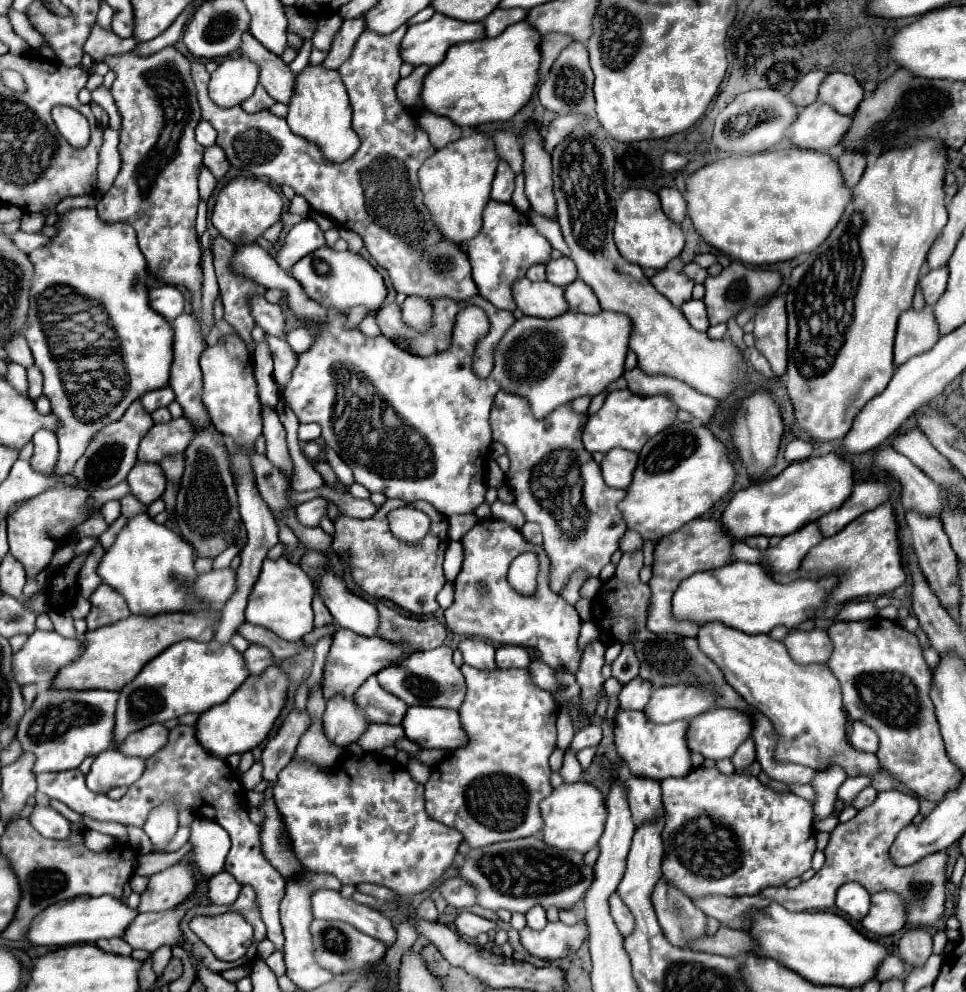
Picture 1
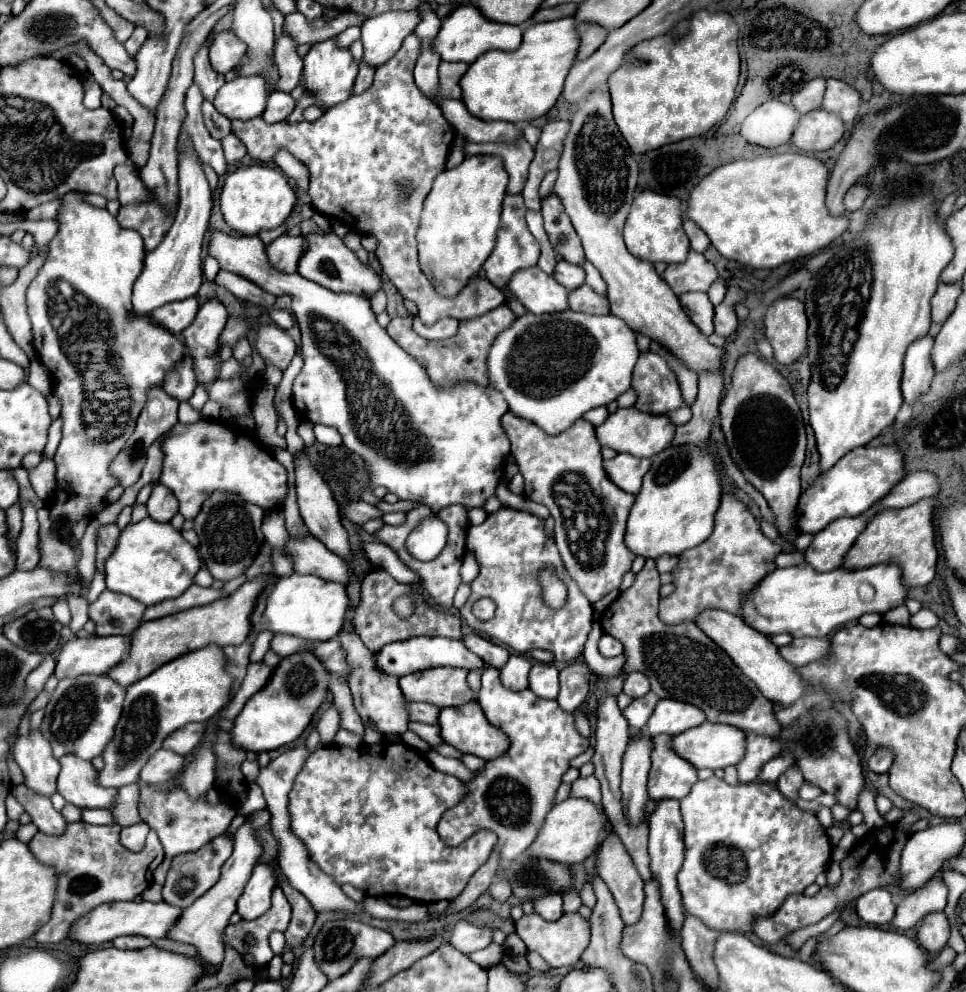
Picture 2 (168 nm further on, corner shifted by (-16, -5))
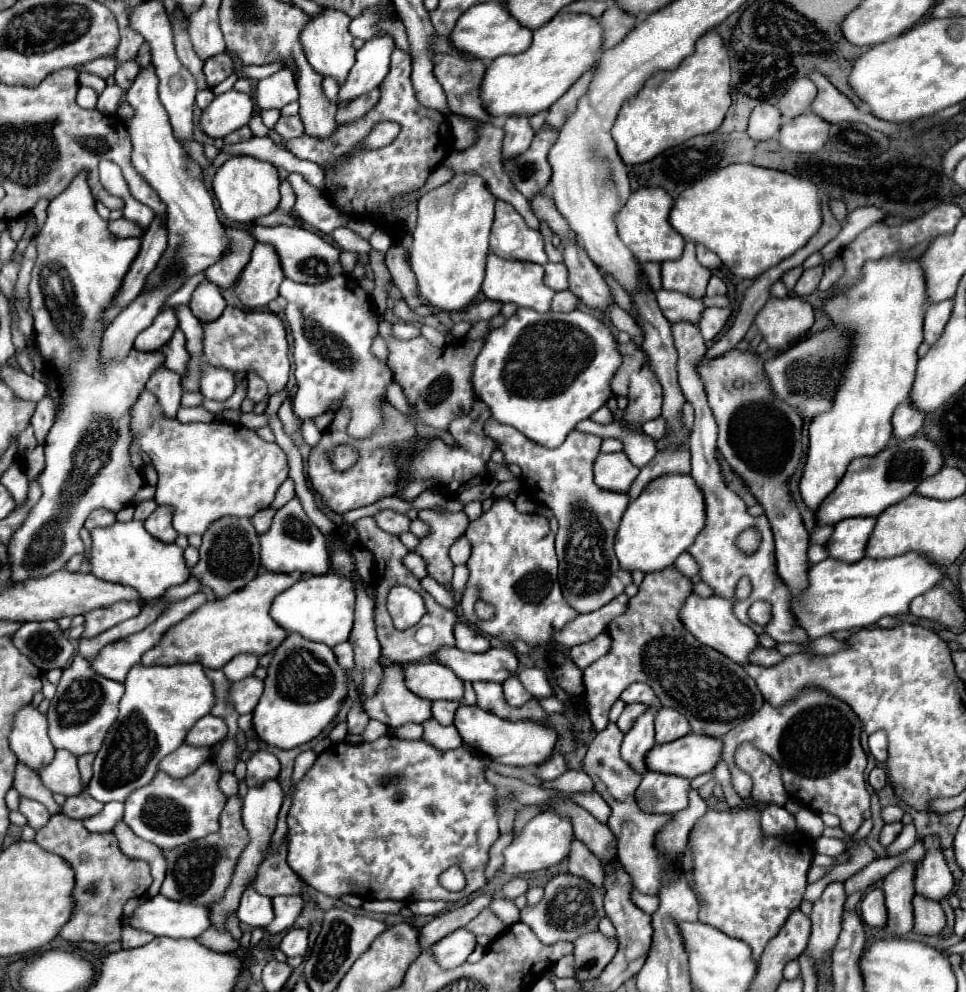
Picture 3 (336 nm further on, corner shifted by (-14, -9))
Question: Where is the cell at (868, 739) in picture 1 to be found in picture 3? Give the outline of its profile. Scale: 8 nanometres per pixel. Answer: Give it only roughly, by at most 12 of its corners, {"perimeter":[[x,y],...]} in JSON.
{"perimeter":[[874,767],[868,783],[878,791],[886,785],[886,771]]}

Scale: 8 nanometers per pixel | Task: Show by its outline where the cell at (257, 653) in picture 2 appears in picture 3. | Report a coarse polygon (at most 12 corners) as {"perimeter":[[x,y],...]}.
{"perimeter":[[246,653],[222,667],[230,681],[240,681],[256,671],[258,655]]}

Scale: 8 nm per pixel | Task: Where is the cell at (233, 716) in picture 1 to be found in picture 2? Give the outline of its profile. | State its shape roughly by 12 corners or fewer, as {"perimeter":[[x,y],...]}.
{"perimeter":[[312,649],[284,657],[236,717],[232,739],[272,751],[328,697]]}

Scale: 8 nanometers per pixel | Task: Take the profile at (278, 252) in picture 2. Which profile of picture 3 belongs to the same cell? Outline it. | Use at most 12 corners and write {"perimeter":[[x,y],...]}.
{"perimeter":[[258,243],[234,293],[248,309],[278,297],[276,249]]}

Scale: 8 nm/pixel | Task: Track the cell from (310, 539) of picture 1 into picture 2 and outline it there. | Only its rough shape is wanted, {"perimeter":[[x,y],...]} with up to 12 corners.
{"perimeter":[[218,419],[178,423],[160,483],[194,519],[214,491],[270,511],[286,469]]}

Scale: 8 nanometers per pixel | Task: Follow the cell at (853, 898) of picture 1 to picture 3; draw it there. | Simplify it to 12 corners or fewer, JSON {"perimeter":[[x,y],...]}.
{"perimeter":[[872,889],[860,901],[860,917],[868,927],[886,925],[882,889]]}

